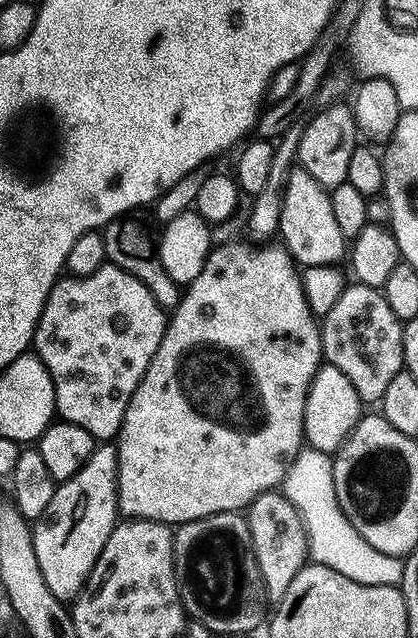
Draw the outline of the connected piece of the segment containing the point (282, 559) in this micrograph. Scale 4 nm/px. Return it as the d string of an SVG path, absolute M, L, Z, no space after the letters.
M282 490L261 493L245 508L245 518L251 534L251 548L255 550L255 560L263 578L263 593L266 602L277 605L285 597L293 577L309 562L307 550L307 530L297 509L287 500Z

